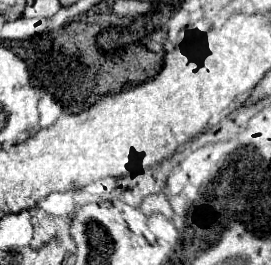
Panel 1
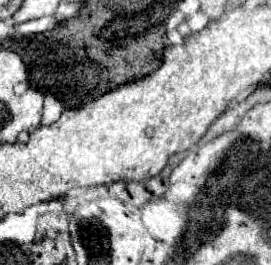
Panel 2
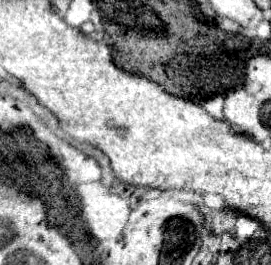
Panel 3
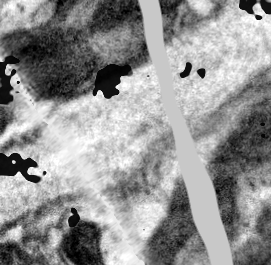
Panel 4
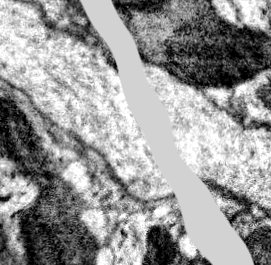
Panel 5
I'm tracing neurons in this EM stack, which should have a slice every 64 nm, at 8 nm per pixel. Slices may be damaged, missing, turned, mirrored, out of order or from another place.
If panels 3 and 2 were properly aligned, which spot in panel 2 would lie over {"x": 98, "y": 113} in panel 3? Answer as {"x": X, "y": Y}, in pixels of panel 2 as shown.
{"x": 172, "y": 113}

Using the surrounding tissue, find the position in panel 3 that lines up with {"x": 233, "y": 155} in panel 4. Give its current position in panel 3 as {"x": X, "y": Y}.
{"x": 49, "y": 163}

